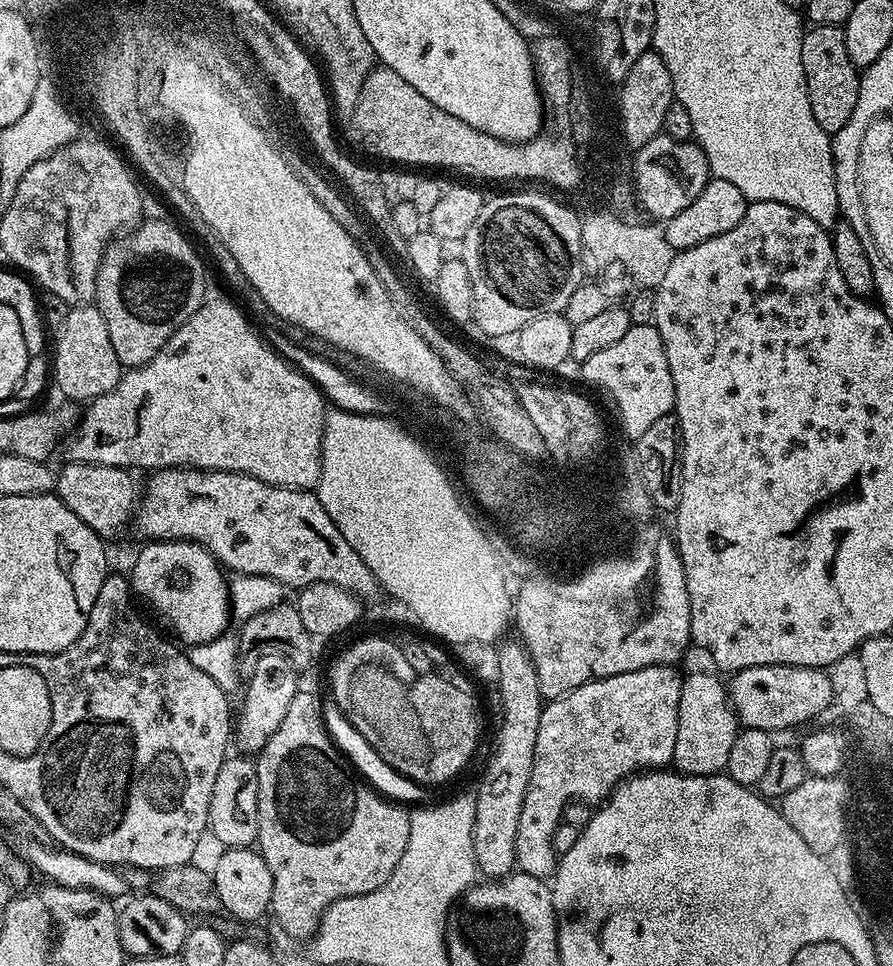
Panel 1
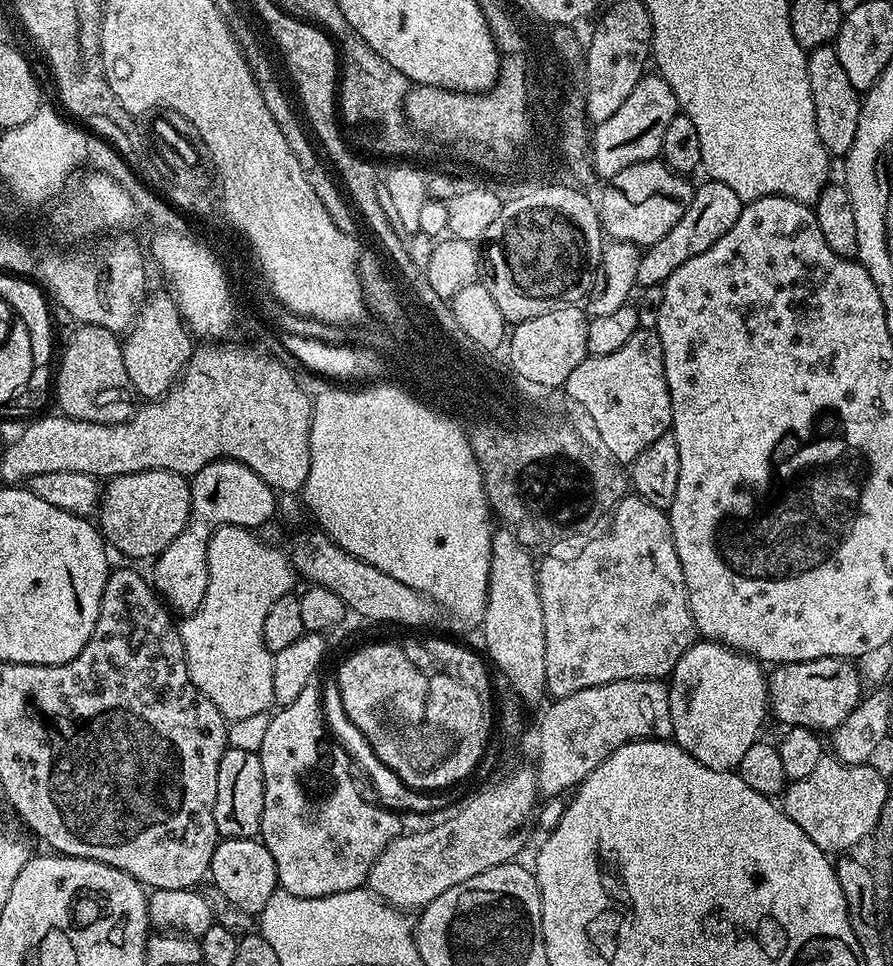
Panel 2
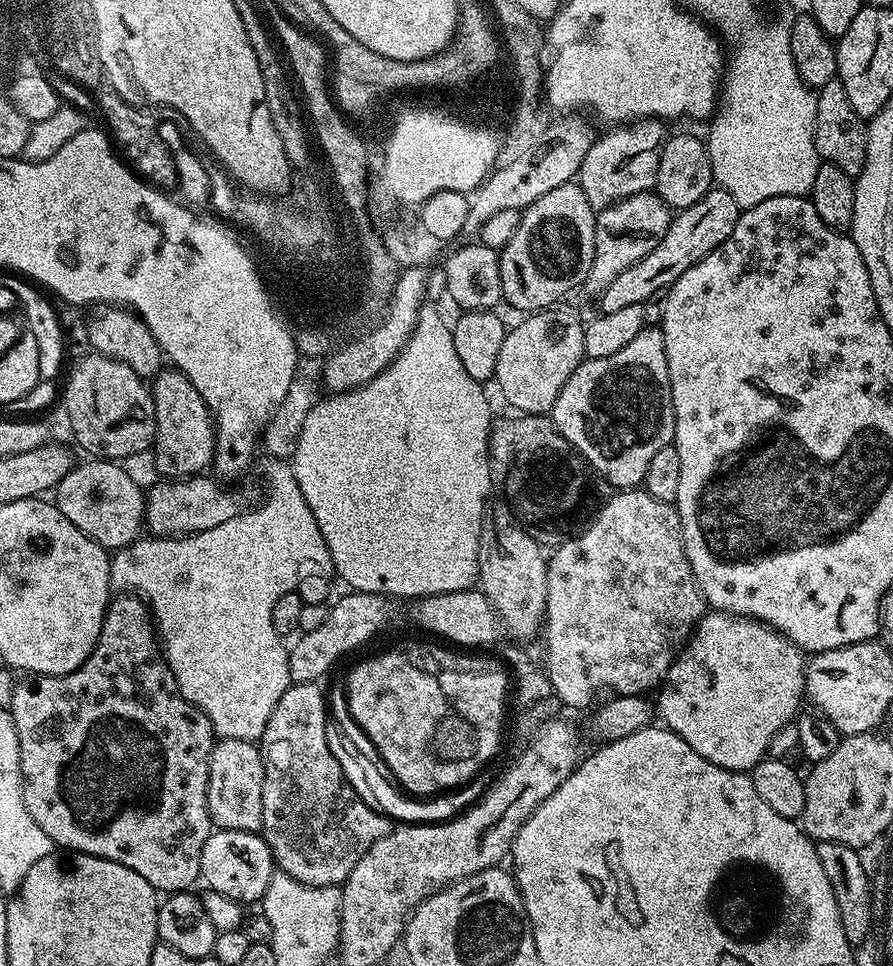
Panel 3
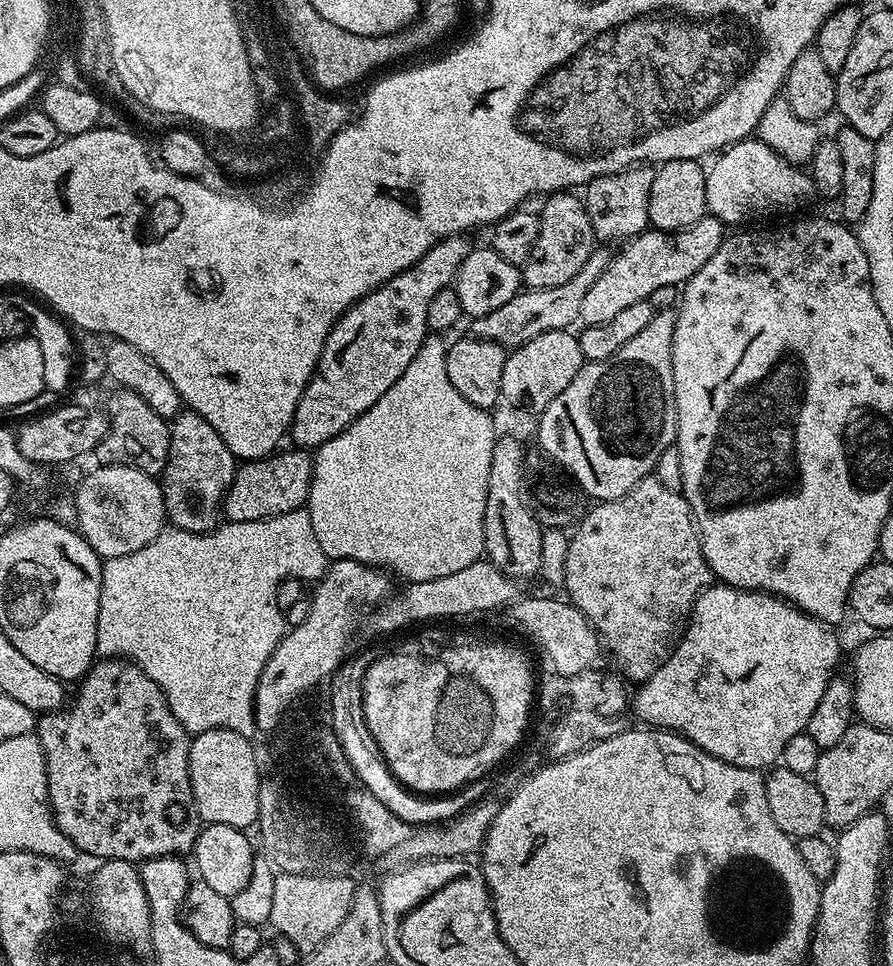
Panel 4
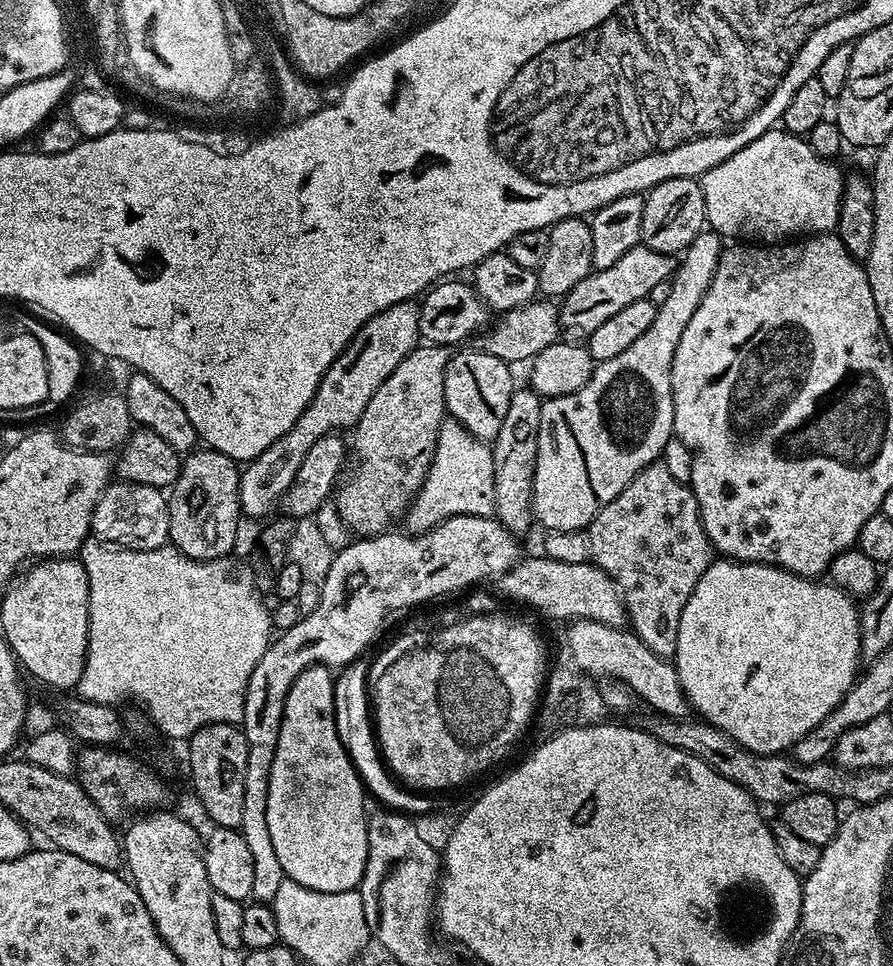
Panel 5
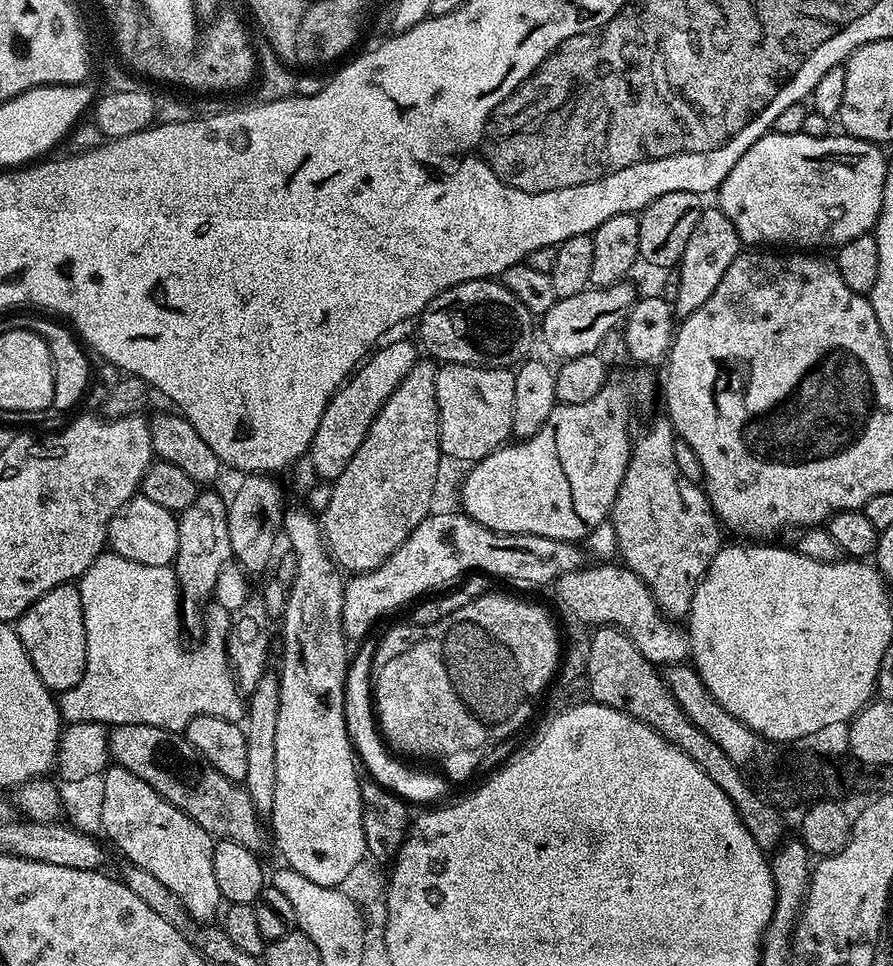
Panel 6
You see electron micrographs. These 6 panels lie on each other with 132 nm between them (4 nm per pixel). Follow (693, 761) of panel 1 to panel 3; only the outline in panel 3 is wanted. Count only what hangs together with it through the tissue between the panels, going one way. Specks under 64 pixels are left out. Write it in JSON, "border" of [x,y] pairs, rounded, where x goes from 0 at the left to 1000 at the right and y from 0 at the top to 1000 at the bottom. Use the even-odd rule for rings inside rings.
{"border":[[[794,633],[781,646],[775,657],[770,659],[770,665],[766,672],[757,678],[757,684],[750,689],[750,694],[745,698],[741,707],[738,709],[739,729],[737,725],[737,741],[741,744],[742,753],[749,758],[759,760],[773,776],[786,781],[791,789],[800,789],[800,793],[809,793],[819,799],[841,800],[842,795],[849,788],[857,786],[861,782],[860,773],[865,770],[865,765],[872,760],[873,754],[878,754],[890,746],[894,738],[897,736],[896,725],[901,724],[900,719],[900,688],[903,686],[901,676],[896,674],[891,667],[882,664],[881,658],[877,658],[867,650],[861,650],[859,646],[853,646],[849,642],[840,642],[837,638],[816,638],[814,634]]]}

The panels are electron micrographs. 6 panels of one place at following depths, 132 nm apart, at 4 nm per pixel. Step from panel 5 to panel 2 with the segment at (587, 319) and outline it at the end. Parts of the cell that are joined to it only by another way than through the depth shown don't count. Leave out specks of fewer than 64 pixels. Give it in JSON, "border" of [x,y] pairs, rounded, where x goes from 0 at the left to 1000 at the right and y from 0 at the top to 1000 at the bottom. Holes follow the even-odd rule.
{"border":[[[793,184],[789,187],[785,195],[781,194],[776,198],[773,213],[768,222],[764,222],[755,238],[750,238],[746,246],[737,246],[737,251],[725,254],[723,260],[717,266],[713,295],[722,294],[726,298],[732,297],[733,294],[735,297],[742,295],[744,291],[750,288],[750,284],[755,284],[755,280],[764,275],[764,271],[786,263],[786,259],[795,259],[795,255],[800,255],[800,251],[804,251],[804,246],[809,246],[809,242],[813,242],[813,238],[817,238],[822,230],[826,230],[831,214],[826,201],[822,201],[817,193],[803,186]]]}

